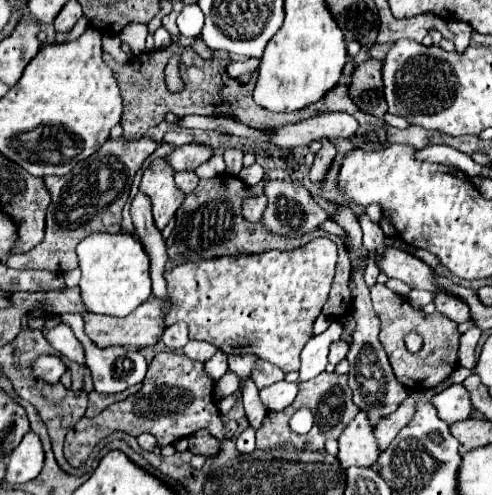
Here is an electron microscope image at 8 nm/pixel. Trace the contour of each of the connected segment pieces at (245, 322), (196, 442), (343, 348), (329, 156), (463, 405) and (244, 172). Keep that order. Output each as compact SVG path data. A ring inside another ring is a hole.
M312 239L308 245L293 251L264 251L264 253L222 256L174 267L168 275L168 295L172 309L166 313L166 327L184 321L190 339L212 343L226 355L252 353L280 367L284 373L300 369L300 351L310 341L312 325L328 299L336 267L336 245L330 239Z
M200 429L196 433L192 433L188 437L188 451L194 453L194 455L204 455L204 457L212 457L220 451L220 443L214 441L214 437L206 431L206 429Z
M334 341L332 345L330 345L330 355L328 355L328 361L332 363L332 365L336 365L336 363L340 363L344 357L346 357L346 353L348 353L348 343L346 341Z
M322 141L322 149L316 153L316 159L314 159L314 165L310 169L310 179L314 183L320 183L324 181L332 161L334 161L334 155L336 155L336 149L330 145L330 141Z
M452 385L444 389L440 395L432 397L432 405L438 411L438 417L448 425L456 421L464 421L472 413L472 403L468 401L468 391L462 385Z
M254 163L249 167L244 167L240 171L238 177L247 186L253 186L259 183L265 175L265 171L261 165Z

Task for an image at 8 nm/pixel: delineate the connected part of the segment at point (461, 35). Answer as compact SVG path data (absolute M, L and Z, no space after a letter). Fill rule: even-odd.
M450 21L450 23L448 23L448 29L456 35L456 41L454 41L456 53L458 53L458 51L464 53L464 51L468 49L468 45L470 45L472 27L470 27L468 23L464 23L464 21Z

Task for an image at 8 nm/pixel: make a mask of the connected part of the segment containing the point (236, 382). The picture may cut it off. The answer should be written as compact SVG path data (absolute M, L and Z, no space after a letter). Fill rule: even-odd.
M226 371L226 375L218 381L218 393L224 395L224 397L228 397L234 391L238 391L238 387L240 387L240 379L232 371Z

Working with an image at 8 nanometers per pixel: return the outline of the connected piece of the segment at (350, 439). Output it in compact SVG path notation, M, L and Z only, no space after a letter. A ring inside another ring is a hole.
M358 413L356 419L342 431L338 439L338 461L344 469L356 467L372 467L378 459L376 439L372 439L374 427L370 427L366 413Z

